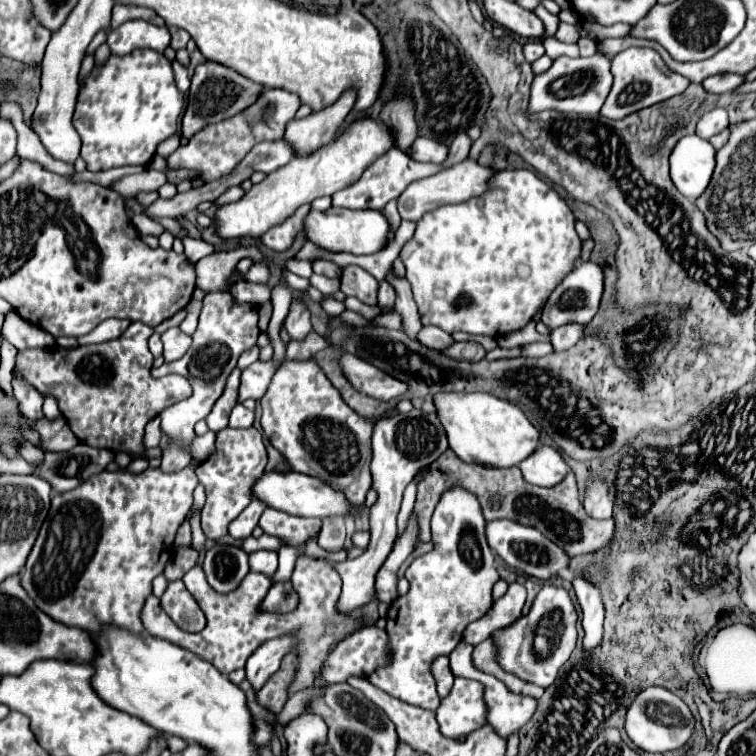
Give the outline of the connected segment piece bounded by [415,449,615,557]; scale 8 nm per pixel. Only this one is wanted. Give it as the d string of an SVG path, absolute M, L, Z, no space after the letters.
M447 449L433 465L429 475L419 483L417 489L417 501L415 501L415 513L419 517L419 539L421 541L431 541L431 531L429 531L429 521L433 515L433 509L441 497L441 493L455 485L461 483L465 489L477 495L483 515L487 521L495 519L511 519L521 525L535 527L541 531L545 537L549 537L553 543L561 545L571 557L575 555L585 555L585 553L595 553L601 547L611 545L613 533L615 533L615 519L607 521L595 521L583 511L583 503L579 497L579 487L575 481L575 475L567 475L557 487L545 489L537 485L529 485L519 467L509 467L509 469L493 469L485 467L479 463L463 463L459 457Z

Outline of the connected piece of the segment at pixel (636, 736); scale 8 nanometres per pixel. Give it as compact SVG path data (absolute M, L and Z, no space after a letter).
M649 687L641 691L631 703L631 707L627 709L625 729L631 741L639 749L649 751L649 753L667 753L667 751L675 751L687 745L687 741L691 739L695 731L695 717L689 705L683 699L679 699L675 693L671 693L669 689Z

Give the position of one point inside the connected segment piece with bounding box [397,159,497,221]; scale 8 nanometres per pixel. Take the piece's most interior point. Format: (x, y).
(467, 179)

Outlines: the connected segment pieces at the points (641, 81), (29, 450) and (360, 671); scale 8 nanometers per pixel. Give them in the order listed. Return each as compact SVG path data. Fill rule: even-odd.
M631 47L615 55L611 59L611 73L613 73L613 87L601 107L601 115L609 119L623 119L629 113L641 111L673 95L679 95L691 83L687 77L679 73L671 73L669 67L665 67L663 59L653 49L643 49L643 47Z
M23 443L23 445L19 447L19 455L21 455L29 465L33 465L33 467L41 465L41 455L39 455L39 453L43 453L43 451L37 449L37 447L33 447L31 443Z
M375 625L361 627L347 635L323 663L323 679L329 683L347 681L349 675L369 675L383 665L387 633Z

